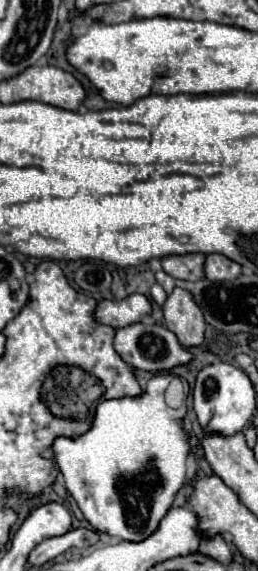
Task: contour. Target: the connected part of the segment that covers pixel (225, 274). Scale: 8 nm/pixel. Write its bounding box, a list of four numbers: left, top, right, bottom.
[205,253,241,281]

